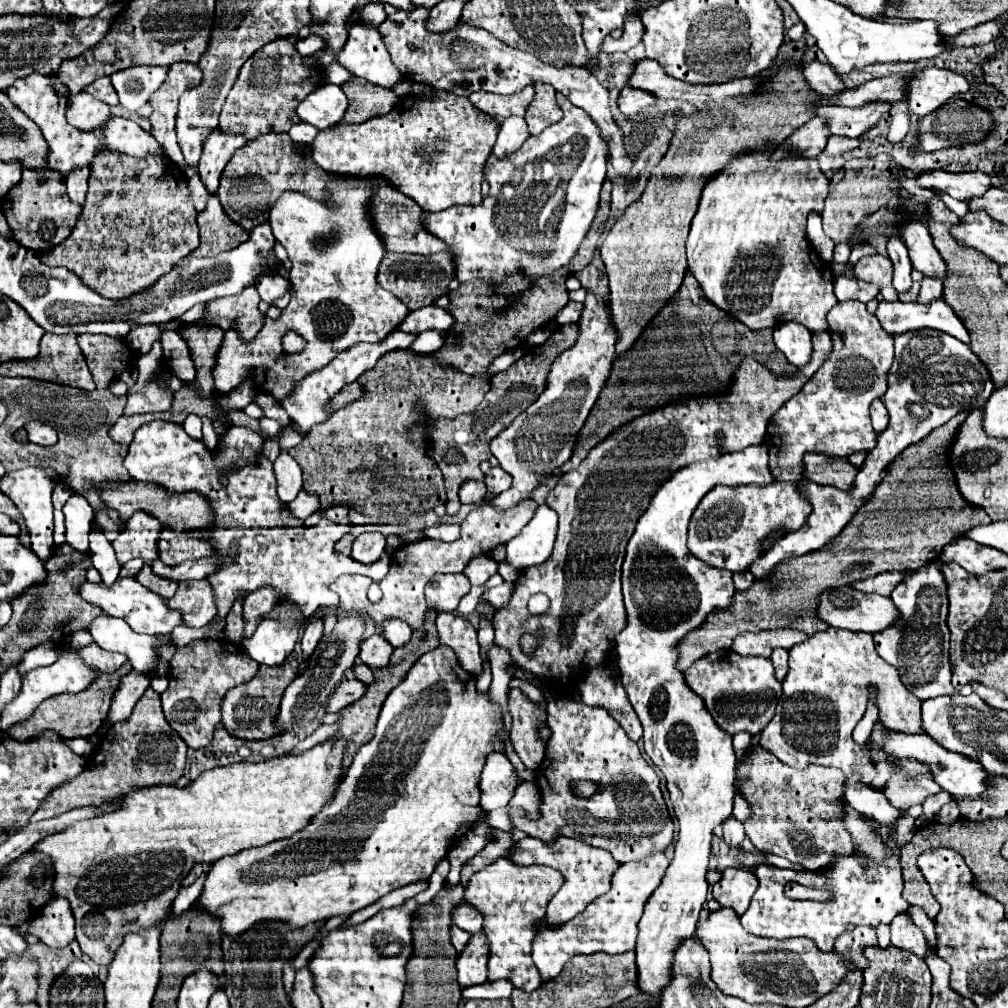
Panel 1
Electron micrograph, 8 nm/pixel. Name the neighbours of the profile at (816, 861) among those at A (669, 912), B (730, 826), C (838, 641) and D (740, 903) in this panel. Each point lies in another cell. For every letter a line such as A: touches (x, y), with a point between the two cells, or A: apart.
A: touches (734, 778)
B: touches (744, 829)
C: touches (797, 768)
D: apart

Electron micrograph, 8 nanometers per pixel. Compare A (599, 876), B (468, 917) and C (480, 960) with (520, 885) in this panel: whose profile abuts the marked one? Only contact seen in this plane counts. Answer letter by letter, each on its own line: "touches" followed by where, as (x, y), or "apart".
A: touches (546, 866)
B: touches (478, 912)
C: touches (488, 955)

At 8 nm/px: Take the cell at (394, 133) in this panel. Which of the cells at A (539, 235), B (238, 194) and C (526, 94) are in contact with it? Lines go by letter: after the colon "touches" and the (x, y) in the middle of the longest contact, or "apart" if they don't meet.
A: touches (453, 206)
B: touches (319, 165)
C: touches (480, 110)

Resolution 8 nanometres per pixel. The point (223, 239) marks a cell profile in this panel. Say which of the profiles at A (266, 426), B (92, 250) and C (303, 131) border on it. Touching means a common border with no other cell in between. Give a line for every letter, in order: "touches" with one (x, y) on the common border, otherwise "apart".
A: apart
B: touches (198, 234)
C: apart

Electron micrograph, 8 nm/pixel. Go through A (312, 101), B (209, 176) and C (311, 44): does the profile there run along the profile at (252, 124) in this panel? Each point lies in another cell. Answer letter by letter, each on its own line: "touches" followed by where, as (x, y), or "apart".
A: touches (301, 101)
B: touches (233, 133)
C: touches (296, 49)

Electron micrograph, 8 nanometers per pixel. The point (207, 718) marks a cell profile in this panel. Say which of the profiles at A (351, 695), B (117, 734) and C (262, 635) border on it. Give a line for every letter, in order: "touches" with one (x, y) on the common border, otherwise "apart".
A: apart
B: touches (170, 725)
C: touches (249, 655)

